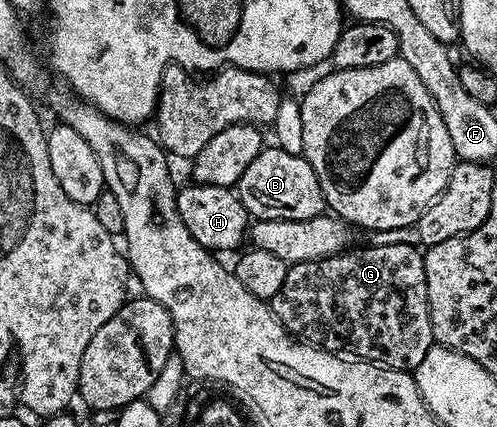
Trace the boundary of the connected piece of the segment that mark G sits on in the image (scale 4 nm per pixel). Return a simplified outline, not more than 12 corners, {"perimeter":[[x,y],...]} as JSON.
{"perimeter":[[423,252],[289,264],[270,311],[323,351],[413,372],[434,343]]}

